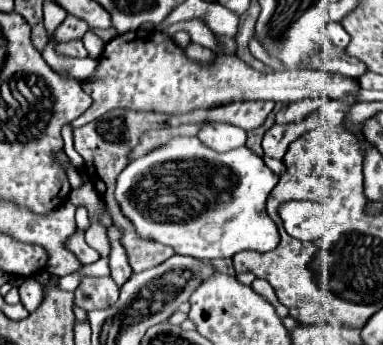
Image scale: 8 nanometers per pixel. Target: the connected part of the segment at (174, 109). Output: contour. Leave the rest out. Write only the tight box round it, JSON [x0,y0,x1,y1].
[71,31,359,127]

